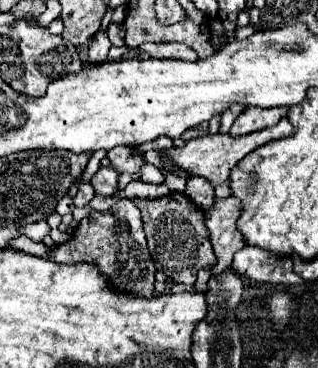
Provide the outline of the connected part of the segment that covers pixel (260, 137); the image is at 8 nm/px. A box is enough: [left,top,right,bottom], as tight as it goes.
[162,117,294,185]

